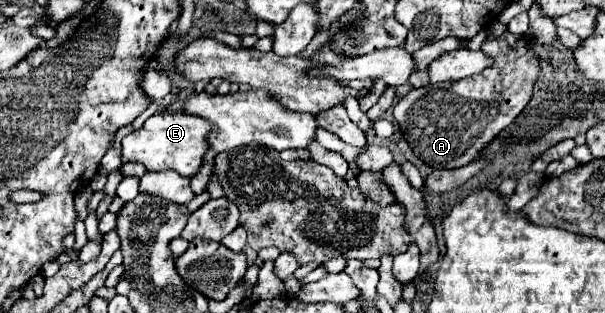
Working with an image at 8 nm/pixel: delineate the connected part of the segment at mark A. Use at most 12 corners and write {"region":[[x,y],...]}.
{"region":[[525,37],[485,39],[491,69],[393,107],[433,169],[471,163],[531,101]]}

